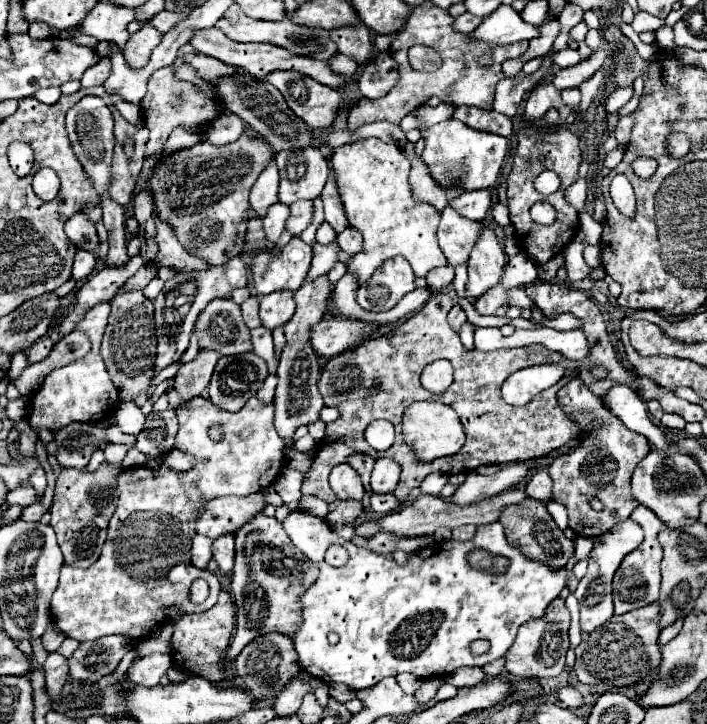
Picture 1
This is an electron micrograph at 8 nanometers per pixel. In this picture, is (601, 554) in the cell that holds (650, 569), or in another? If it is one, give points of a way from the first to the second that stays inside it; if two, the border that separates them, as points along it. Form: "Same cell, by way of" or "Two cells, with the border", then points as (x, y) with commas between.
Two cells, with the border (616, 572), (623, 558), (628, 553), (635, 551), (642, 544), (645, 537), (642, 527), (630, 518)

